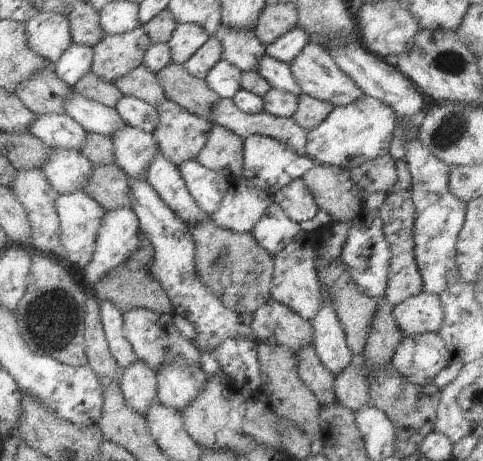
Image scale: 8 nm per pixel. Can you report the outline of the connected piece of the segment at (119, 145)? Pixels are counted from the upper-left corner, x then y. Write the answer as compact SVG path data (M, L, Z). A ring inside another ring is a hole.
M124 126L111 138L116 154L116 164L129 178L146 180L148 168L154 162L154 156L160 152L153 134Z

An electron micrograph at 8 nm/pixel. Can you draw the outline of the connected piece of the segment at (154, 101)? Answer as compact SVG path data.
M144 65L138 66L132 72L128 72L126 76L118 78L115 85L124 96L143 100L153 107L162 104L167 99L157 74L148 70Z

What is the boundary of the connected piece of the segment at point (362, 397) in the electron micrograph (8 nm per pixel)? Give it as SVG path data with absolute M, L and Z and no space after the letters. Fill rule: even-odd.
M354 361L342 374L335 375L334 379L334 394L336 395L337 401L344 407L350 410L357 411L361 408L369 406L369 390L366 378L364 378L364 372L362 368Z

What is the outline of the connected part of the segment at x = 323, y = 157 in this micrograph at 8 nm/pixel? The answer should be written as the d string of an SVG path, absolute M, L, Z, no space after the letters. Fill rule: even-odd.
M365 96L354 104L334 107L328 118L307 133L306 156L316 165L354 168L389 154L390 142L397 129L396 114L390 106Z

